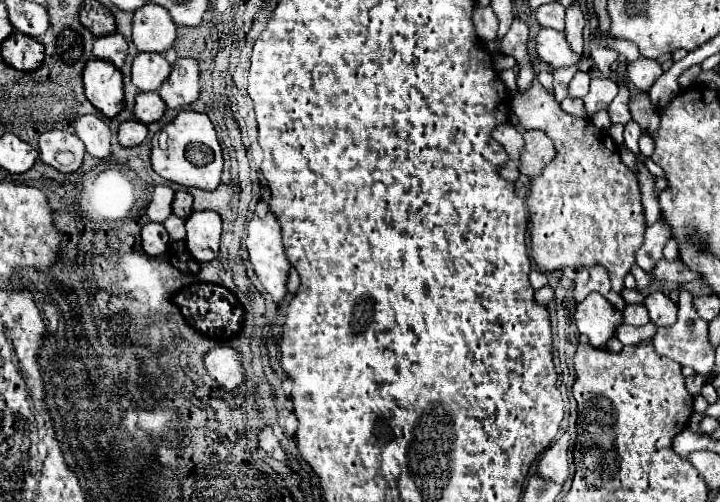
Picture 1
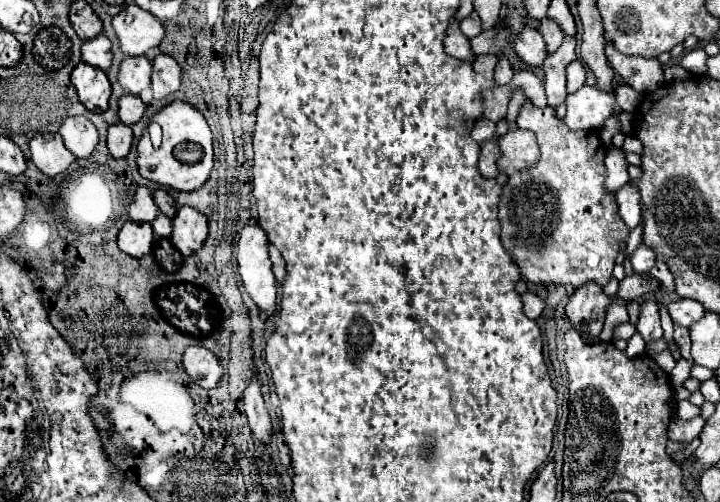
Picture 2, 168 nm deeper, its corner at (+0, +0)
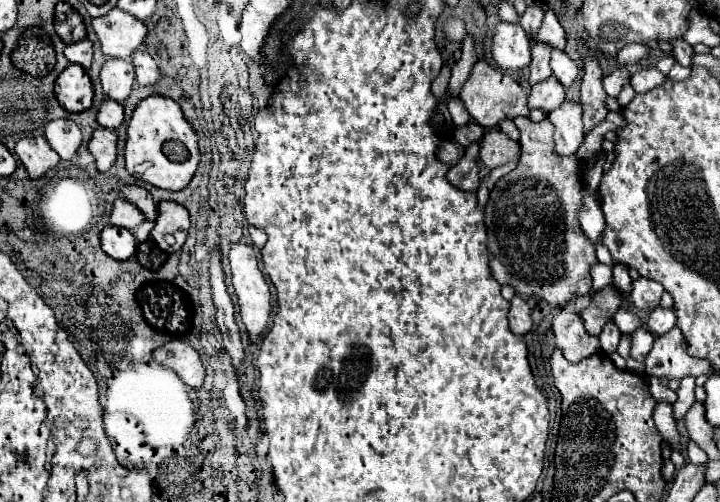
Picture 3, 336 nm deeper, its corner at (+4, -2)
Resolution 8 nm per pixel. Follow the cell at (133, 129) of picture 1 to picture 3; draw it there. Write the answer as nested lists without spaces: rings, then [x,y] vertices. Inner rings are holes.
[[[98,127],[92,133],[92,141],[88,143],[88,149],[96,157],[98,171],[104,173],[114,165],[114,161],[116,161],[116,143],[118,143],[118,137],[110,129]]]

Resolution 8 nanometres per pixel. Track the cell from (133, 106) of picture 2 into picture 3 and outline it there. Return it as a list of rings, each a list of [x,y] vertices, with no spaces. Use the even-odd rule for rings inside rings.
[[[104,101],[98,111],[98,123],[106,129],[118,129],[124,123],[124,107],[118,101]]]

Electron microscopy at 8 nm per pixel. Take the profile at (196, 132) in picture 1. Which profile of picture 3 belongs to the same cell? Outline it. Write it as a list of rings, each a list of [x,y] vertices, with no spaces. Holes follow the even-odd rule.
[[[152,95],[142,99],[132,113],[132,119],[128,123],[124,157],[126,157],[126,169],[130,175],[134,175],[134,167],[138,163],[152,161],[152,169],[148,169],[140,179],[166,191],[180,191],[190,183],[200,163],[198,135],[190,125],[190,121],[184,117],[176,101],[168,97]]]

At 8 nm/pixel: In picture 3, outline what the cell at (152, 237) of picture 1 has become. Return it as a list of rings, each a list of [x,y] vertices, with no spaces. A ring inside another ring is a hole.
[[[114,225],[102,229],[100,243],[102,243],[102,249],[118,261],[126,261],[134,257],[138,247],[138,241],[130,231],[126,231],[124,227],[114,227]]]

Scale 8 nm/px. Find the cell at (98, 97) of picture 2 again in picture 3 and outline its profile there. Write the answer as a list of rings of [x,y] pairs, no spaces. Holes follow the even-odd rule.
[[[68,65],[60,77],[56,79],[56,99],[70,113],[80,113],[92,107],[94,85],[86,73],[86,69],[78,65]]]

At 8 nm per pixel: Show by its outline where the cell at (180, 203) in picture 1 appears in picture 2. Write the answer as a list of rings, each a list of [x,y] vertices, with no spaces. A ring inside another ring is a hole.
[[[156,189],[156,191],[152,193],[152,197],[154,197],[154,203],[158,205],[158,209],[160,209],[160,213],[162,213],[162,215],[166,215],[166,217],[170,217],[170,219],[176,215],[174,197],[172,197],[172,195],[168,195],[164,189]]]

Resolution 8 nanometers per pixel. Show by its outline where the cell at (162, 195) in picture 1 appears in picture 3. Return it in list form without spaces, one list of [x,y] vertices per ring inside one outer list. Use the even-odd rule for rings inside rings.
[[[116,199],[114,201],[114,209],[110,215],[110,223],[116,227],[126,227],[126,229],[134,229],[144,221],[142,211],[138,211],[138,207],[134,207],[130,201],[126,199]]]

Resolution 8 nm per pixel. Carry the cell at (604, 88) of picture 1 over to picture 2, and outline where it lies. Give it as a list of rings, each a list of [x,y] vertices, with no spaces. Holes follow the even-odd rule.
[[[582,87],[566,97],[564,123],[572,131],[598,129],[614,113],[614,93]]]

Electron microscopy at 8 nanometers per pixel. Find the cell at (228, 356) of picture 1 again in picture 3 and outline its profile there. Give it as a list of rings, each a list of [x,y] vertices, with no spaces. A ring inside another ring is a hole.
[[[170,341],[164,347],[154,351],[154,359],[176,371],[184,383],[190,387],[202,387],[206,379],[206,369],[202,365],[202,359],[198,351],[192,345],[186,345],[182,341]]]

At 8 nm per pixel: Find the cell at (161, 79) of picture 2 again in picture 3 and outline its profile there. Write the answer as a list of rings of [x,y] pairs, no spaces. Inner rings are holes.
[[[138,49],[134,53],[134,61],[132,61],[134,69],[136,69],[136,81],[144,87],[152,87],[160,81],[162,77],[162,71],[160,67],[156,65],[156,61],[152,59],[152,55],[146,51],[146,49]]]

